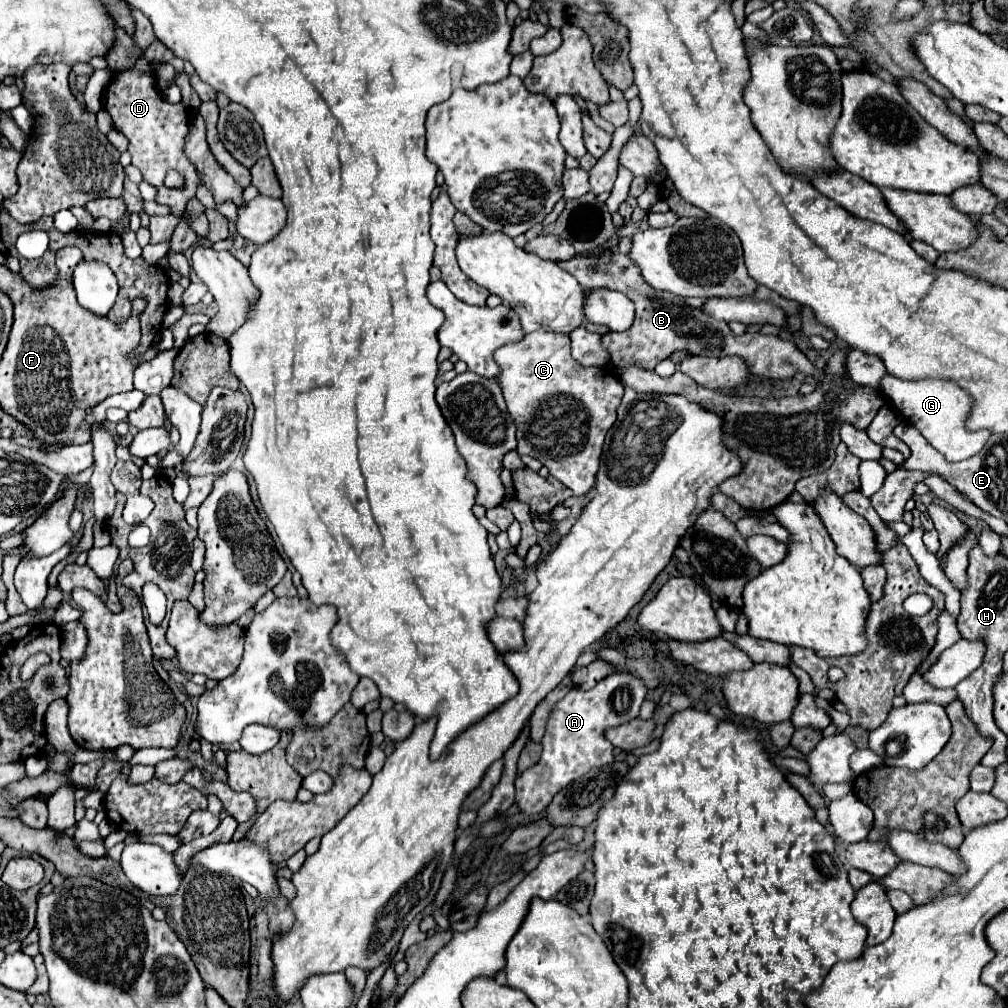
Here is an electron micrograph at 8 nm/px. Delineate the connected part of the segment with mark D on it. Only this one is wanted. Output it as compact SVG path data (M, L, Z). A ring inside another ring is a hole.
M130 7L130 15L134 17L134 25L136 25L136 29L132 33L132 41L136 43L136 47L140 47L142 55L136 59L136 63L130 69L118 71L112 77L112 81L108 83L108 89L106 89L104 109L112 117L114 129L128 137L128 141L130 141L128 153L132 155L132 165L140 169L144 181L148 181L150 185L156 185L156 189L158 189L156 203L168 205L174 215L182 215L182 211L186 209L186 201L190 197L194 197L196 187L200 183L198 173L196 173L194 165L186 159L186 151L184 151L190 115L182 103L166 101L164 95L160 93L160 89L156 87L156 77L152 75L152 67L144 57L144 51L156 39L152 25L142 15L142 11L138 11L136 7ZM170 169L178 171L184 177L184 187L180 187L180 189L162 187L166 173Z

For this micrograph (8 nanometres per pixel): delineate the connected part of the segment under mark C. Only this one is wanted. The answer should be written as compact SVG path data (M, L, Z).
M534 331L518 343L506 343L494 351L500 367L498 385L516 423L518 455L530 455L548 467L574 495L594 487L606 431L616 421L624 385L610 369L584 367L570 355L568 335Z

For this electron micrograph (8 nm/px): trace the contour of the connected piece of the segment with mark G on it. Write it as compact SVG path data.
M886 375L880 383L880 389L898 409L898 413L906 415L904 419L910 421L948 461L962 461L980 453L990 437L990 431L966 431L964 419L970 411L970 397L966 395L966 391L960 391L960 387L952 381L904 381L894 375Z

